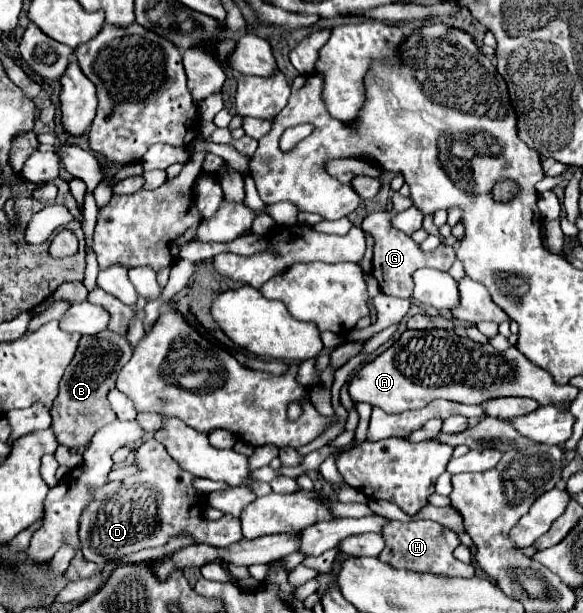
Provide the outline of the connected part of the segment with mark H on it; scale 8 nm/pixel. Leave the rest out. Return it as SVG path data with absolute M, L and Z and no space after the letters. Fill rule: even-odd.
M430 520L390 522L388 528L384 528L382 534L386 538L386 548L378 558L392 564L394 568L408 568L408 570L416 570L416 572L436 572L436 574L462 576L462 578L474 576L474 566L472 564L458 562L452 556L452 552L456 548L456 542L460 542L458 534L440 526L438 522L430 522Z

